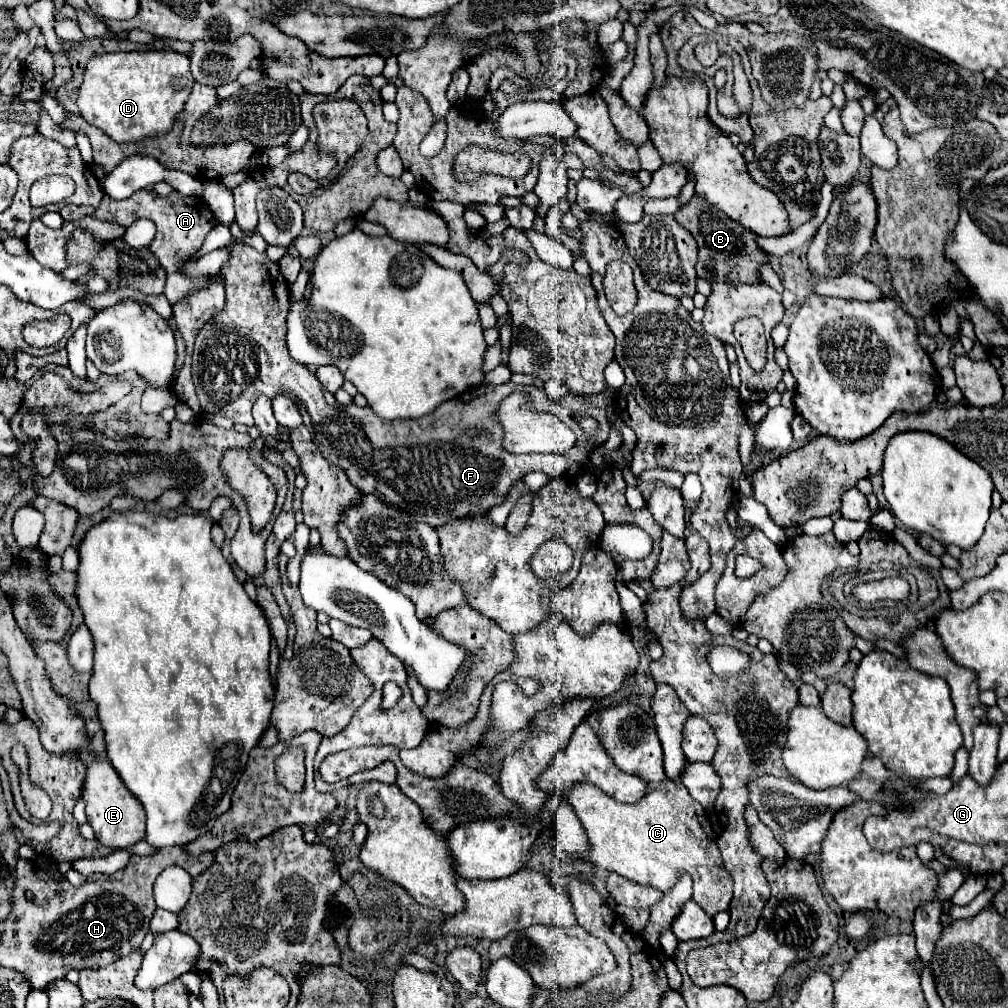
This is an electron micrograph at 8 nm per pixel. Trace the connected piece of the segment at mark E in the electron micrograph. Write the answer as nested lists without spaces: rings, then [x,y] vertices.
[[[94,758],[86,768],[86,778],[82,786],[82,798],[86,802],[88,824],[96,832],[96,840],[108,848],[130,848],[144,838],[146,814],[142,804],[128,792],[120,776],[104,758]]]

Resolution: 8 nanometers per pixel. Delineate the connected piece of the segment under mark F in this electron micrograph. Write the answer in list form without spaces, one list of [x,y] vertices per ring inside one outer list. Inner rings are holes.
[[[234,240],[234,242],[226,244],[226,248],[230,250],[230,258],[222,266],[222,276],[226,282],[226,306],[220,314],[216,314],[210,322],[204,324],[204,328],[198,334],[198,342],[194,346],[194,362],[198,362],[198,364],[194,364],[194,386],[196,386],[196,392],[200,392],[198,402],[206,414],[220,414],[220,416],[230,418],[232,422],[240,422],[240,424],[248,426],[248,424],[254,424],[254,420],[252,420],[254,398],[258,394],[274,398],[278,392],[282,392],[282,394],[290,396],[292,400],[296,400],[296,404],[302,412],[302,418],[304,418],[304,426],[312,432],[312,440],[314,440],[316,448],[332,464],[338,464],[346,472],[348,480],[356,488],[360,488],[360,492],[378,494],[388,506],[396,506],[396,508],[408,512],[410,516],[414,516],[416,520],[426,522],[430,526],[446,524],[446,518],[486,514],[488,508],[502,504],[510,486],[518,478],[522,478],[524,474],[528,474],[532,470],[542,470],[550,478],[558,478],[558,476],[576,478],[576,474],[580,474],[584,470],[592,448],[606,442],[610,426],[608,426],[608,416],[604,410],[590,408],[590,418],[594,418],[598,422],[598,430],[596,430],[596,444],[588,444],[590,436],[578,426],[578,422],[574,418],[576,410],[570,408],[570,404],[568,406],[546,404],[544,392],[540,388],[522,386],[522,384],[518,386],[512,382],[506,382],[500,386],[480,384],[476,388],[470,388],[462,396],[446,400],[444,404],[440,404],[440,408],[432,410],[428,416],[422,416],[420,420],[380,420],[380,416],[376,416],[376,412],[372,412],[370,406],[366,406],[366,408],[358,408],[356,404],[342,406],[340,402],[336,402],[336,398],[328,390],[322,388],[318,378],[306,366],[294,362],[288,356],[284,334],[286,334],[286,312],[288,312],[290,296],[288,296],[284,276],[276,270],[278,262],[270,262],[266,258],[266,254],[256,252],[252,246],[248,246],[244,242]],[[232,382],[240,388],[240,392],[232,392]],[[512,392],[528,394],[534,410],[542,408],[554,416],[570,416],[570,428],[574,428],[574,432],[578,434],[576,450],[570,450],[570,454],[564,454],[564,456],[558,456],[558,454],[510,454],[502,446],[504,428],[500,428],[500,420],[496,420],[496,408],[500,406],[500,400],[504,400],[504,396],[510,396]],[[470,426],[476,426],[478,430],[482,430],[472,440],[462,436],[462,430],[470,428]]]

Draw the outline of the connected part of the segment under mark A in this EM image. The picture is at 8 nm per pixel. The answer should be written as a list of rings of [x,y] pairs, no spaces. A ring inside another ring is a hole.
[[[138,190],[136,194],[132,194],[126,200],[112,200],[108,196],[102,198],[98,208],[88,208],[88,206],[74,206],[74,204],[66,204],[60,210],[60,216],[64,218],[64,222],[76,222],[82,216],[96,216],[102,222],[114,222],[120,224],[124,228],[130,226],[132,220],[138,218],[148,218],[156,224],[156,236],[150,244],[150,252],[160,260],[160,266],[168,272],[168,280],[166,280],[166,288],[164,288],[164,296],[168,298],[170,304],[174,304],[176,300],[180,300],[182,296],[186,296],[190,290],[194,288],[202,288],[208,280],[208,276],[202,276],[198,280],[188,280],[182,274],[178,274],[178,268],[188,260],[188,256],[192,252],[196,252],[202,246],[204,236],[210,232],[212,226],[216,226],[218,222],[214,220],[208,204],[204,204],[202,198],[196,196],[182,196],[180,192],[172,192],[170,196],[162,198],[150,190]]]

